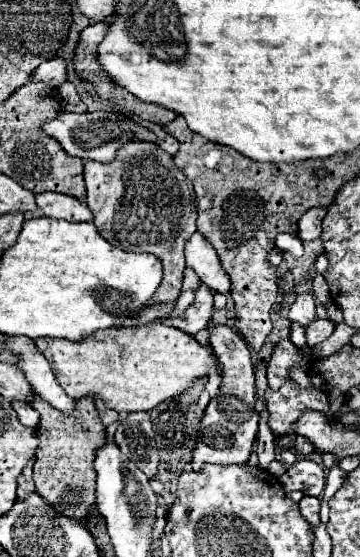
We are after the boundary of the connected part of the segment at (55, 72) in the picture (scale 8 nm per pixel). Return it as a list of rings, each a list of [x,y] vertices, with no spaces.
[[[52,58],[52,60],[42,62],[34,70],[32,80],[50,84],[50,88],[58,88],[62,82],[66,82],[66,62],[62,58]]]

